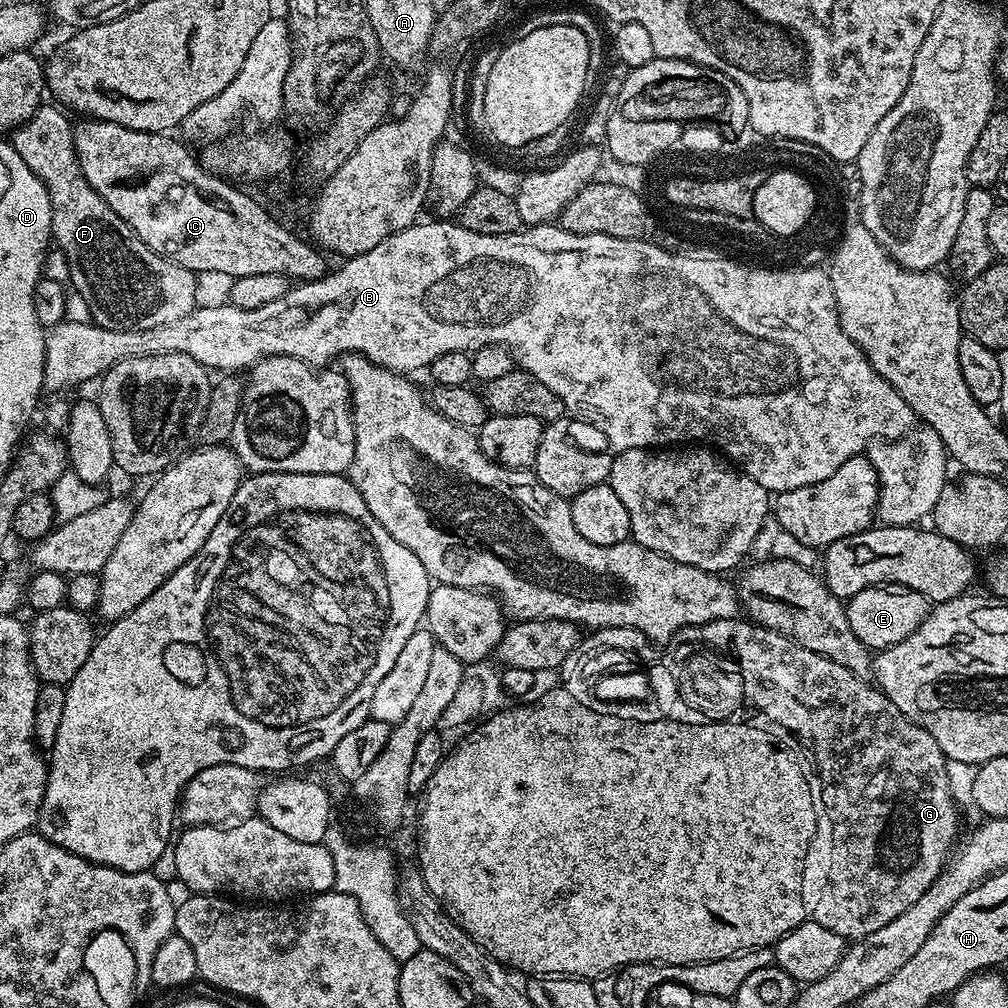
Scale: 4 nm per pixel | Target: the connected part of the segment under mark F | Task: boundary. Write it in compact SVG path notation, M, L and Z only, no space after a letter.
M41 103L39 110L28 119L28 123L11 133L10 143L15 152L34 170L37 178L44 183L52 202L52 240L55 247L64 253L70 266L70 284L82 298L86 298L86 306L90 306L91 323L106 330L133 332L134 330L150 330L154 326L162 326L190 314L197 307L196 280L197 273L178 266L173 260L160 256L150 246L146 246L138 237L132 235L132 228L94 191L90 182L80 169L74 146L74 124L63 116L55 103Z

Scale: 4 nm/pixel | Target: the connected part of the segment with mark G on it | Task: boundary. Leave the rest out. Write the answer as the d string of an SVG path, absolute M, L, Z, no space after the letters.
M811 652L806 656L808 662L812 662L812 670L816 670L816 680L820 674L820 686L824 692L824 680L826 680L826 698L828 698L828 726L820 730L820 742L818 746L810 749L810 756L816 759L816 768L820 771L820 784L824 789L818 792L818 811L816 813L816 833L808 847L808 853L804 859L804 873L802 874L802 902L807 919L818 922L818 926L826 926L826 930L834 930L834 934L843 936L845 941L855 942L863 938L866 934L874 934L874 930L882 930L886 922L894 922L902 910L910 910L926 890L940 877L942 867L949 857L950 849L953 847L952 839L956 836L956 811L958 805L952 796L954 787L950 779L950 764L944 755L944 751L934 742L934 738L925 728L919 728L913 720L907 720L886 698L879 688L873 686L867 679L855 676L846 666L838 666L838 662L830 662L830 658L823 656L816 658L816 654Z

